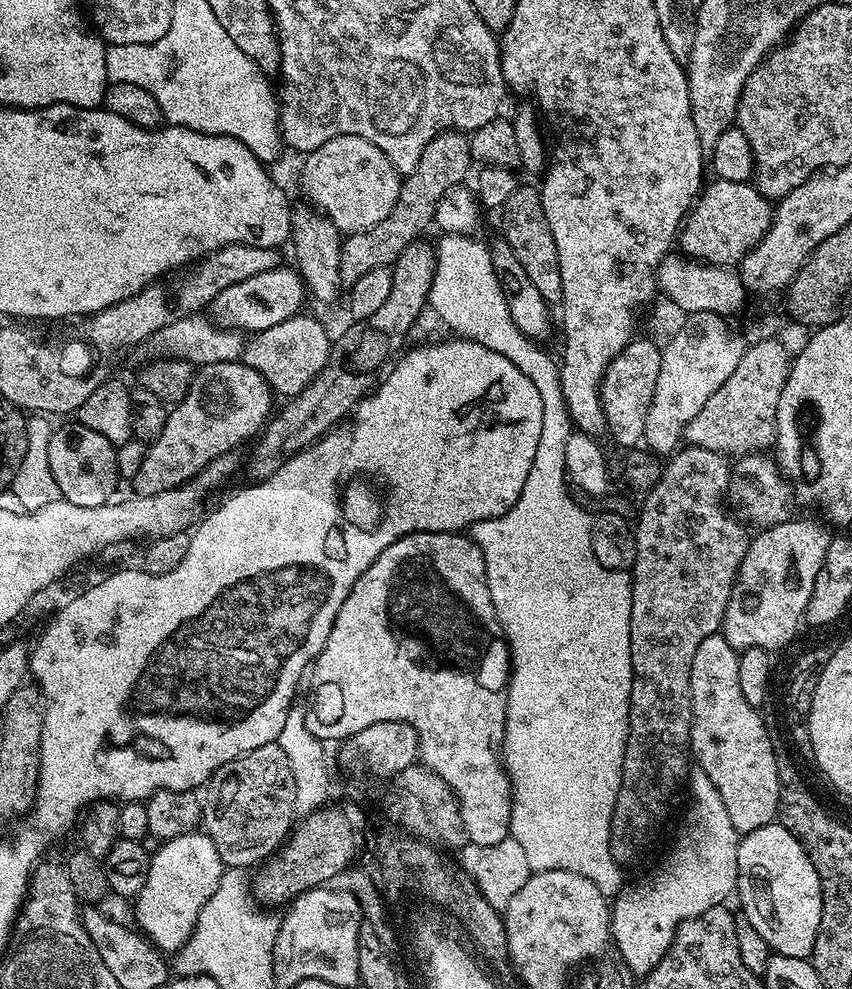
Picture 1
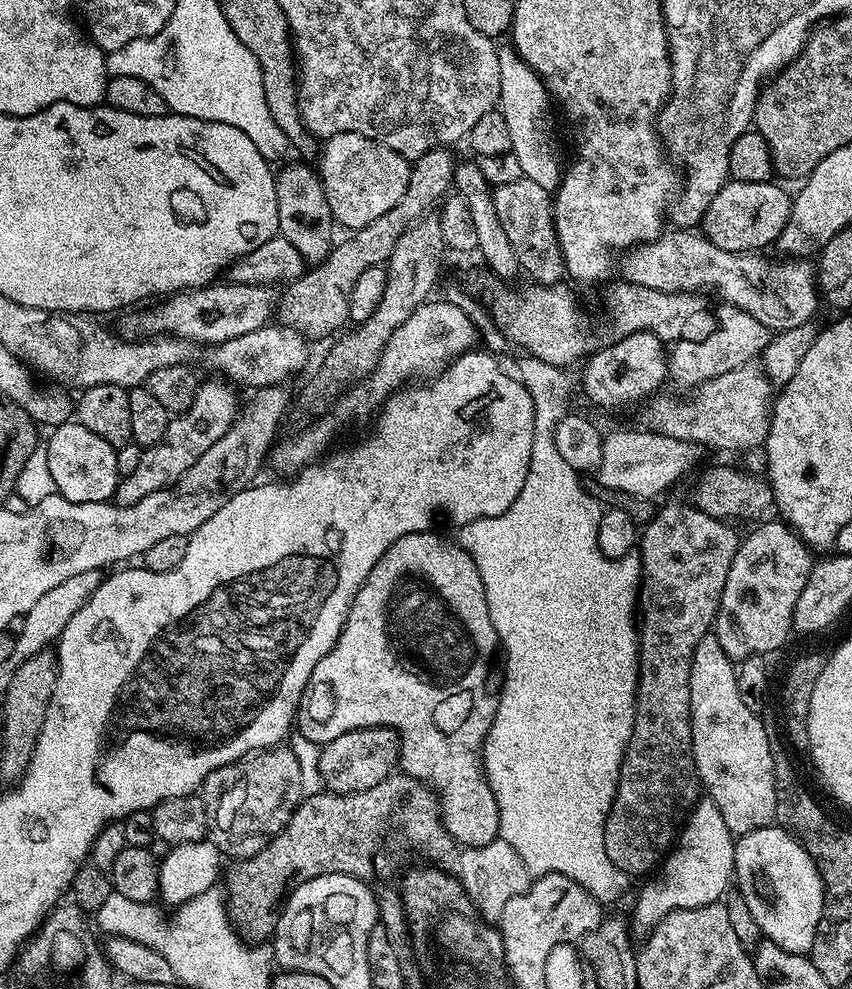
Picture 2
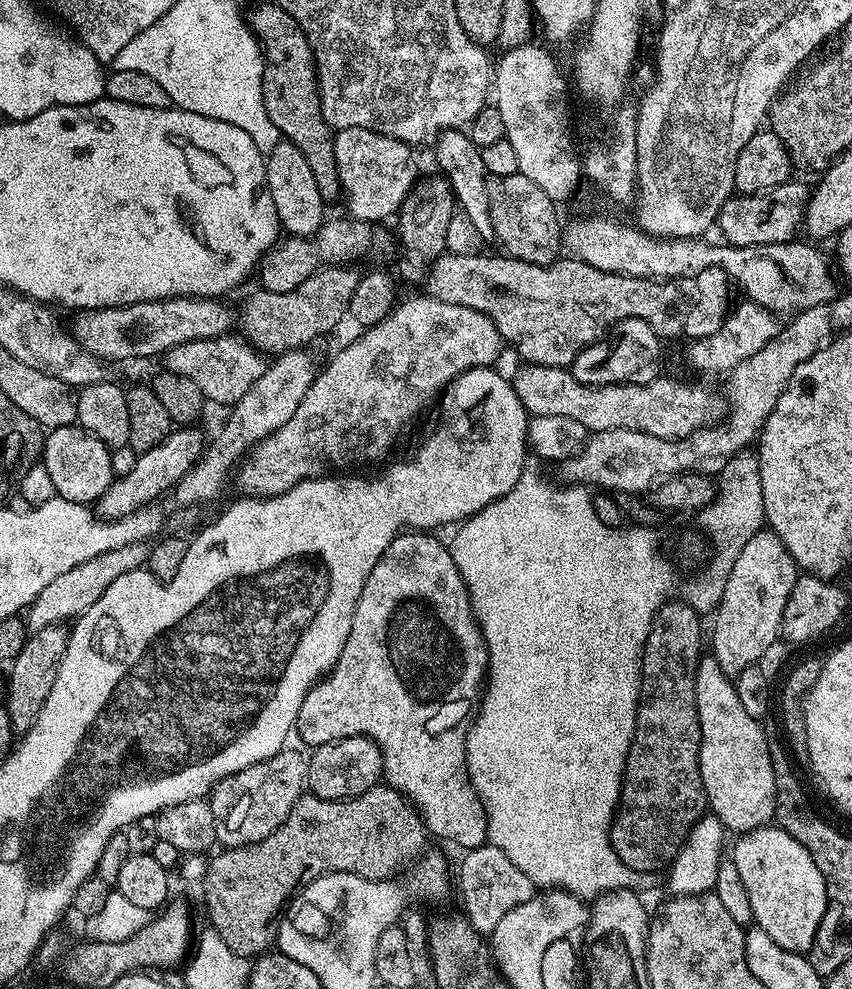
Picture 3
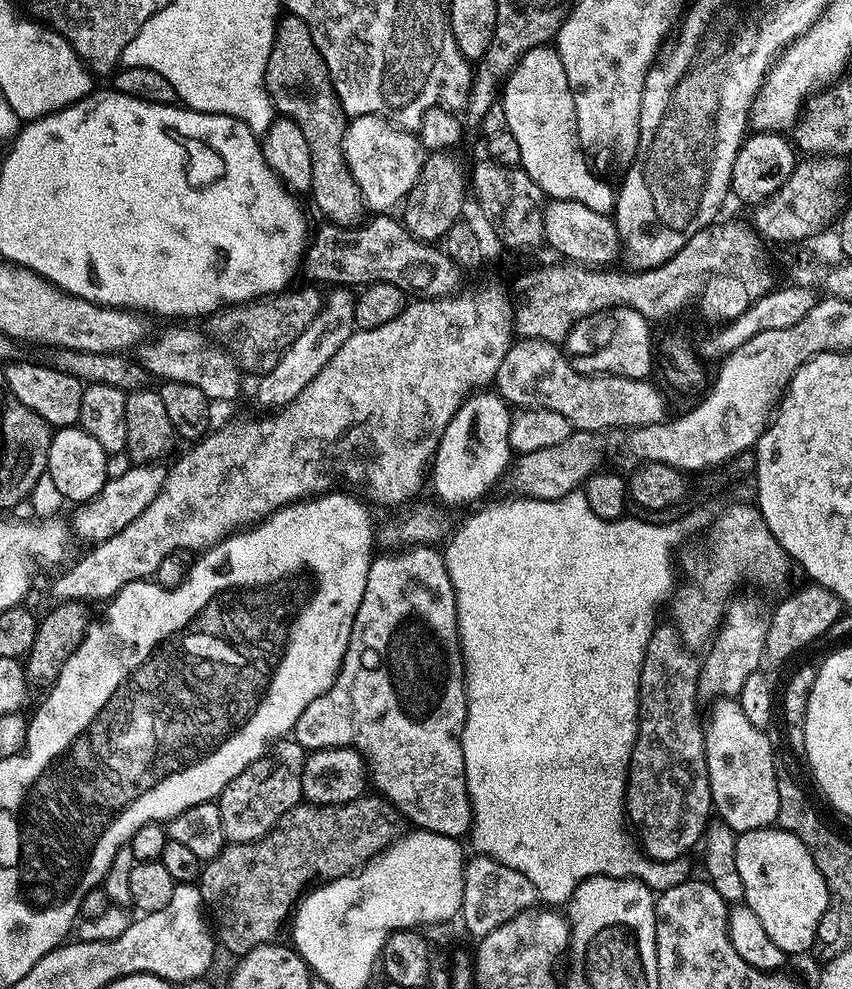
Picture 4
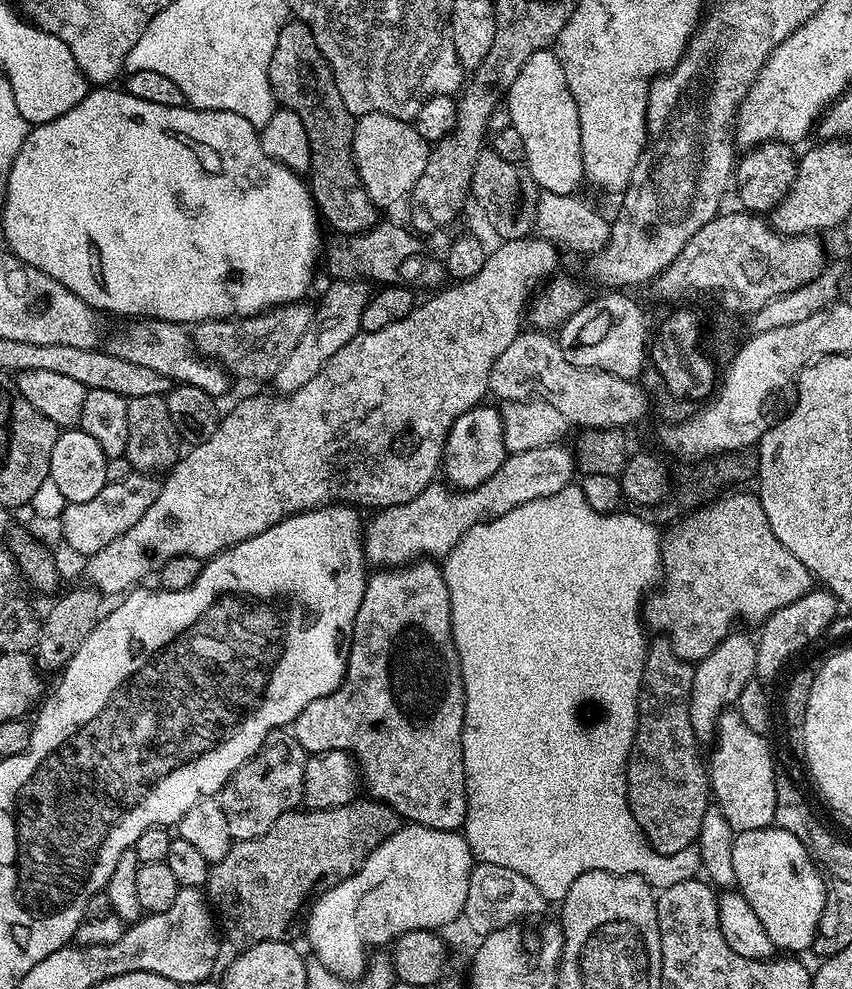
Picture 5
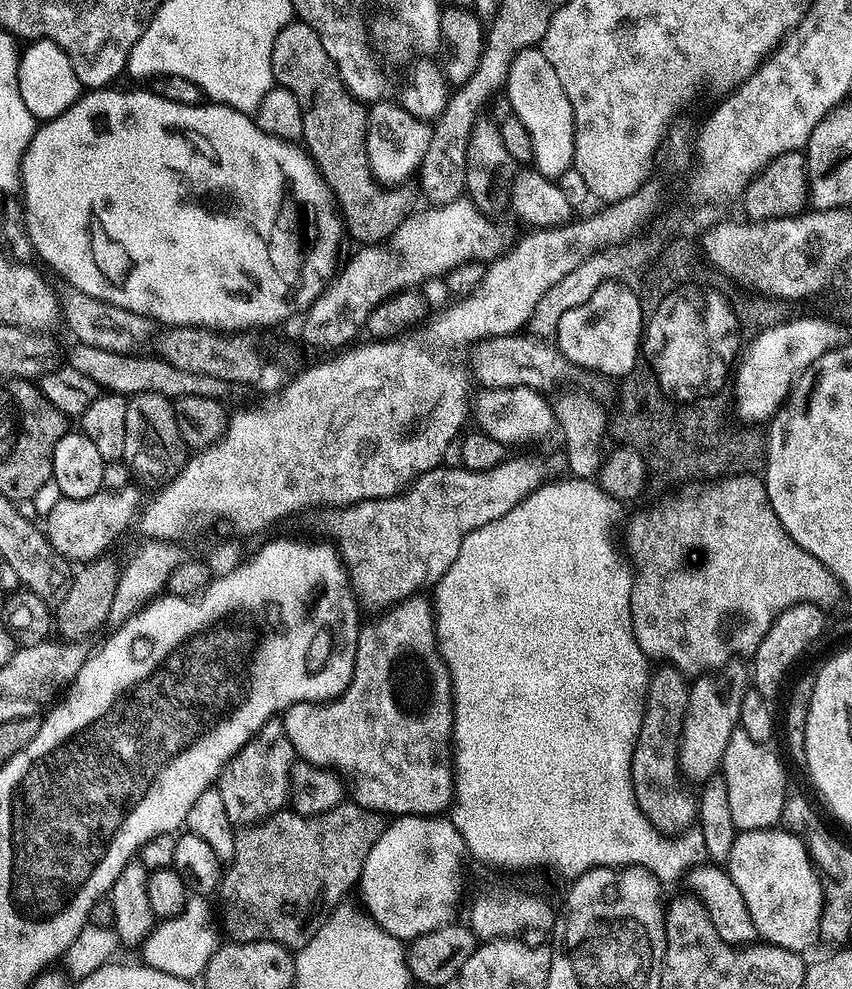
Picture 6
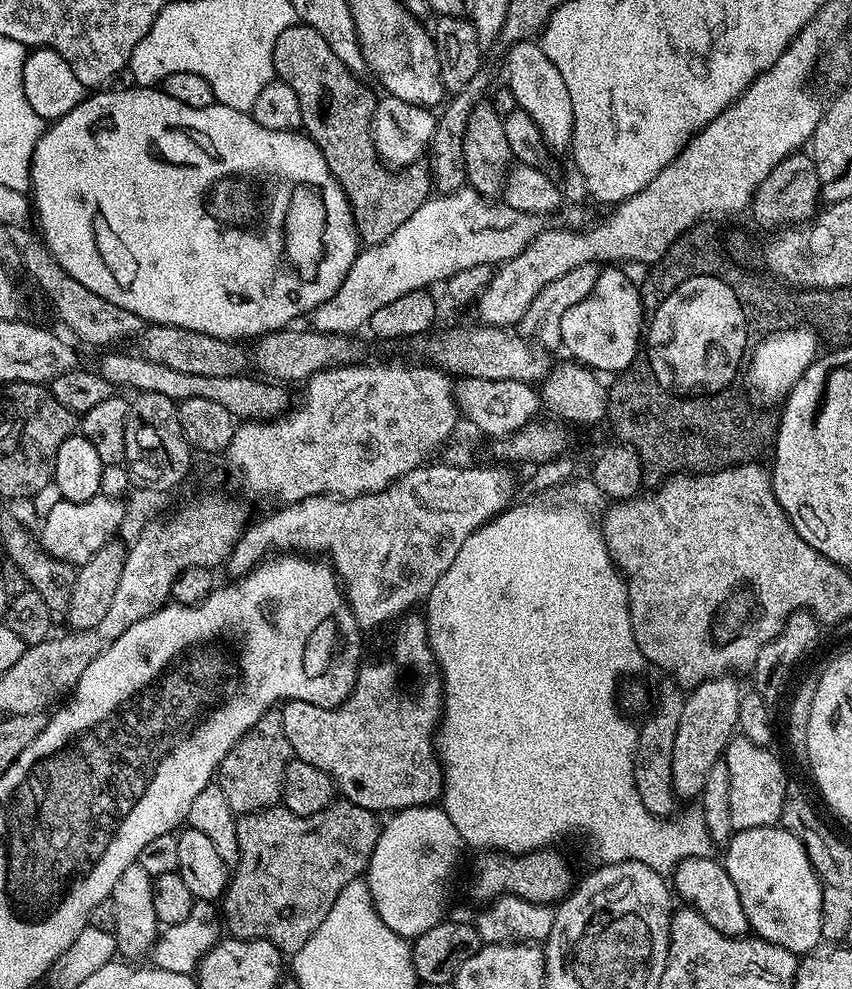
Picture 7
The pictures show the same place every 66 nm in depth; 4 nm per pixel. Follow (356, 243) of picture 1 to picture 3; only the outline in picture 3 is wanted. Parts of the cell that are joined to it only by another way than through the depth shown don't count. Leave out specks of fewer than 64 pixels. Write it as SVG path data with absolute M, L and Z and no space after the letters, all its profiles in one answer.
M325 266L306 278L302 286L286 290L286 294L256 290L240 312L238 308L238 328L243 339L265 354L279 354L303 349L311 340L334 331L348 316L350 297L361 277L356 270L352 266Z

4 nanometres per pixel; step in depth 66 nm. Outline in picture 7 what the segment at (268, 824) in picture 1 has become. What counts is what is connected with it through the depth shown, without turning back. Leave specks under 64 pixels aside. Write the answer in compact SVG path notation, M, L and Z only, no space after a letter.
M269 710L226 754L218 769L218 783L224 789L228 805L237 814L255 814L271 808L284 791L284 771L293 760L292 747L282 726L279 710Z

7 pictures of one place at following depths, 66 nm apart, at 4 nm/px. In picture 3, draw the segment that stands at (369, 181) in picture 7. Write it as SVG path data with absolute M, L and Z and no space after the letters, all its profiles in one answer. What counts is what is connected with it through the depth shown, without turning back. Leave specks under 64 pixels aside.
M275 2L260 4L251 13L247 13L246 19L252 33L256 35L260 42L260 50L264 54L264 73L262 74L262 98L266 102L266 114L270 114L270 122L278 126L281 137L287 138L292 143L297 144L306 154L306 163L314 173L314 182L318 182L318 194L326 202L332 202L332 199L341 195L340 180L336 177L336 160L332 157L334 150L334 132L322 118L320 113L320 88L316 85L316 59L312 53L310 42L298 26L298 22L282 6Z

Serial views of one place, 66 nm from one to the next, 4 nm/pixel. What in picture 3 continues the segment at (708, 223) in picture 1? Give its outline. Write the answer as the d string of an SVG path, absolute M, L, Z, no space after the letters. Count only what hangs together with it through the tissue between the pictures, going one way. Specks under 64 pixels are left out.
M779 184L765 192L734 194L720 208L718 229L723 238L734 247L761 247L768 243L786 243L797 234L804 222L804 210L808 206L809 185Z

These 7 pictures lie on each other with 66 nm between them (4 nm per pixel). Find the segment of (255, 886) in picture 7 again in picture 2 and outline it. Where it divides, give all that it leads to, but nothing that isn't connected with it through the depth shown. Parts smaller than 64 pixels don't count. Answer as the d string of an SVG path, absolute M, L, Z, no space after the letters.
M393 774L378 782L378 786L370 786L370 790L362 790L358 794L334 794L322 790L313 796L304 796L290 822L286 822L283 830L269 839L265 848L250 858L236 860L228 877L226 872L222 887L226 893L228 917L245 941L268 942L276 931L277 909L282 901L295 888L302 886L302 882L310 882L310 878L345 872L347 876L365 882L379 882L395 877L409 862L444 862L440 860L446 859L452 851L455 853L457 848L455 838L446 830L440 817L436 793L412 776Z

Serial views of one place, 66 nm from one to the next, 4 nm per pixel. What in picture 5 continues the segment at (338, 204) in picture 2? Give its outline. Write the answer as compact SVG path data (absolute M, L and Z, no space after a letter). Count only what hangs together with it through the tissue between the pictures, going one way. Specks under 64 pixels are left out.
M371 112L359 117L352 129L352 157L360 175L360 183L377 206L396 204L411 193L412 187L422 178L430 151L429 141L419 127L390 114Z

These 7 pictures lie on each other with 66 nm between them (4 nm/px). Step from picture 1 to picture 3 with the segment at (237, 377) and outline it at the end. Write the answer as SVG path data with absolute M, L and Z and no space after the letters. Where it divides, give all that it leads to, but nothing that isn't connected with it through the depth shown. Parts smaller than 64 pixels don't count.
M180 426L170 433L154 450L139 453L130 474L115 477L112 485L102 493L98 501L99 515L106 520L117 520L126 514L134 514L139 508L147 508L161 499L163 492L171 493L180 479L200 460L206 447L206 436L196 426Z

